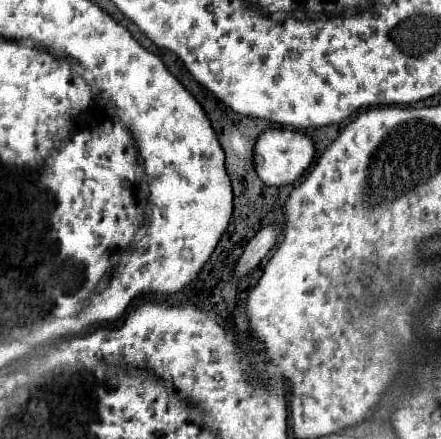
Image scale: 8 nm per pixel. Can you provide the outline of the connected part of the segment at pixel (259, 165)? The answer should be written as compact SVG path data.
M268 129L256 141L254 167L256 167L258 177L266 185L282 187L282 185L290 185L290 183L300 179L300 175L310 167L310 163L314 159L314 153L316 153L314 141L308 135L304 135L300 131L292 131L292 129Z

